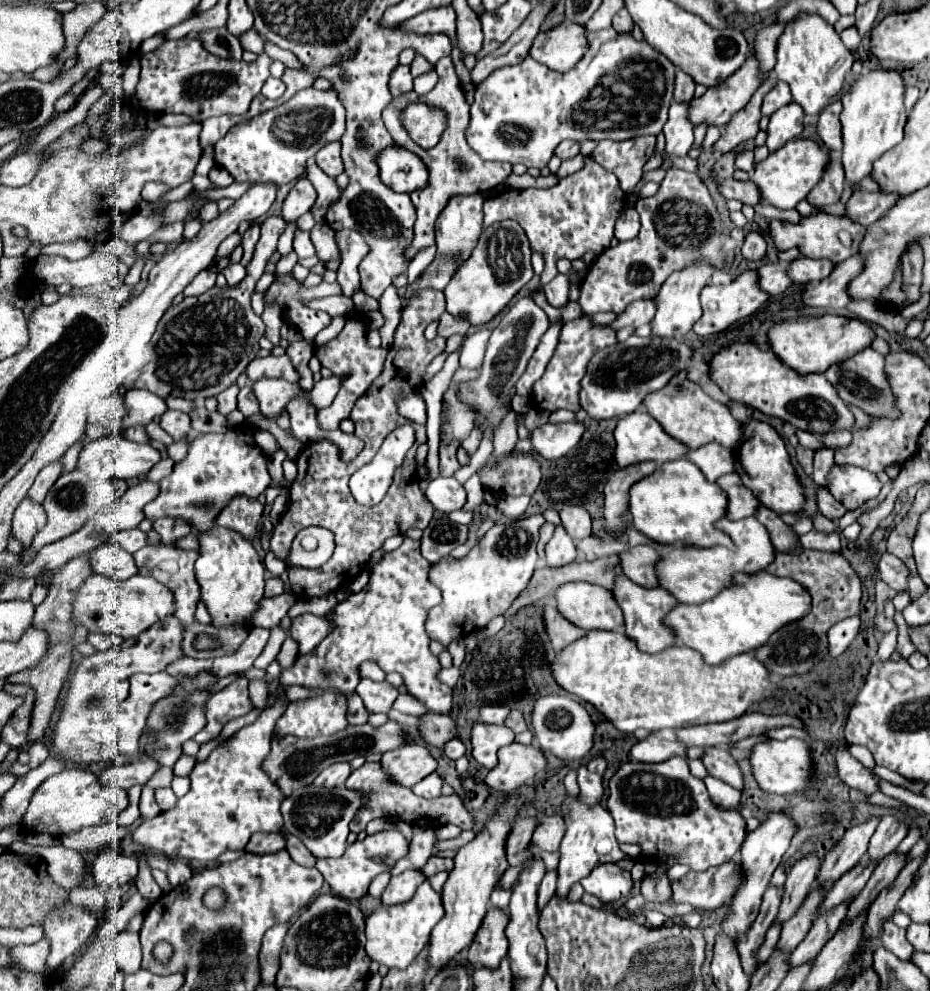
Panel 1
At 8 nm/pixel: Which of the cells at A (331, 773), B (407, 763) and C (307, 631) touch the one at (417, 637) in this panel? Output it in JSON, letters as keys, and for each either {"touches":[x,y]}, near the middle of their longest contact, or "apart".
{"A":"apart","B":"apart","C":{"touches":[323,639]}}

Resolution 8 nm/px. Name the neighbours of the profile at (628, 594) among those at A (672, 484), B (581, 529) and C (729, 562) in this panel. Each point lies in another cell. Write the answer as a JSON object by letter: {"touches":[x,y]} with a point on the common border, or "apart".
{"A":"apart","B":"apart","C":{"touches":[670,593]}}

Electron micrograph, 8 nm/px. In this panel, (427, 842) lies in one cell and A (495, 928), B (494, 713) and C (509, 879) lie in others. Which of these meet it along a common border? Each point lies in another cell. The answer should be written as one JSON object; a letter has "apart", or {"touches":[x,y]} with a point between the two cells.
{"A":"apart","B":"apart","C":"apart"}

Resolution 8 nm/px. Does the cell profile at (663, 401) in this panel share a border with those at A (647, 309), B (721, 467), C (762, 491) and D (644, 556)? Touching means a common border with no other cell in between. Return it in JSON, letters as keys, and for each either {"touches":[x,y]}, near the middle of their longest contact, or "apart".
{"A":"apart","B":{"touches":[714,442]},"C":{"touches":[743,436]},"D":"apart"}

